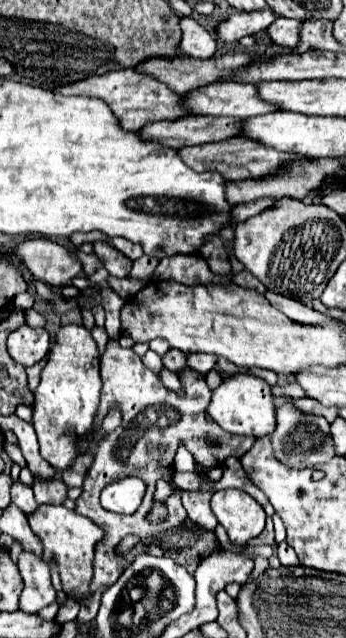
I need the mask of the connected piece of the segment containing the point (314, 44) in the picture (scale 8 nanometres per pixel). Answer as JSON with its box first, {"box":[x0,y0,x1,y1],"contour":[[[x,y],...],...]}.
{"box":[293,19,329,53],"contour":[[[309,19],[303,21],[303,31],[299,35],[299,47],[293,49],[293,53],[303,53],[307,49],[329,49],[329,43],[323,41],[323,19]]]}

